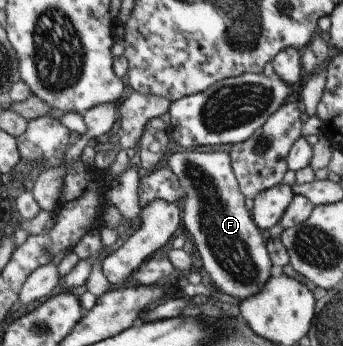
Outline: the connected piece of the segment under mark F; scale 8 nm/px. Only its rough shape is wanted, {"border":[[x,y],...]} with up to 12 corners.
{"border":[[228,153],[166,156],[184,232],[241,302],[275,273]]}

